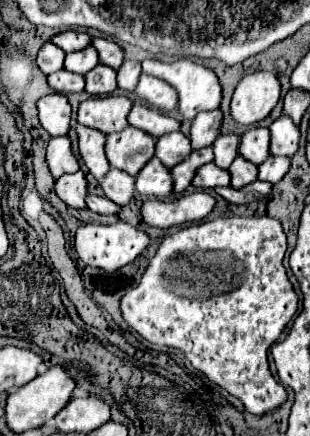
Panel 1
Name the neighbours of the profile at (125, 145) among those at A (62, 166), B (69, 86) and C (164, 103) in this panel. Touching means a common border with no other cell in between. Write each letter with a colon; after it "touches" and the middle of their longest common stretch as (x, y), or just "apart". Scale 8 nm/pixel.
A: apart
B: apart
C: apart

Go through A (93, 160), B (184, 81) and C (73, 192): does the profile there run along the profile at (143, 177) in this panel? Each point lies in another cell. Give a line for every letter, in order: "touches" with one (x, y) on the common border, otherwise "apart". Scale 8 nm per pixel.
A: apart
B: apart
C: apart

